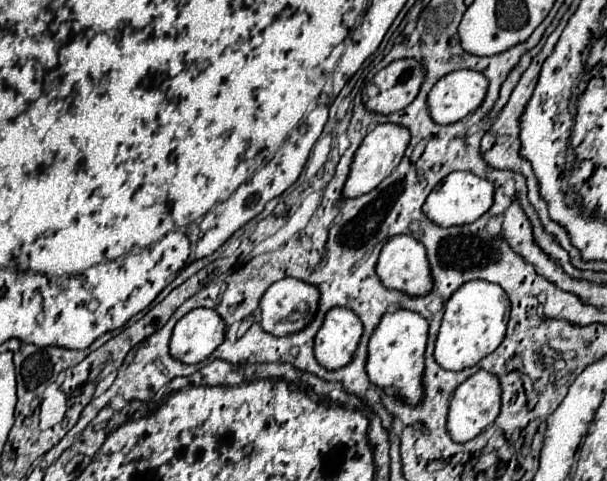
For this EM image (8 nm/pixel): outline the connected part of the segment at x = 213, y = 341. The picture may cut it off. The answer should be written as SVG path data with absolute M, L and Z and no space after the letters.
M193 309L173 329L171 355L181 363L205 361L225 341L225 321L215 309Z

